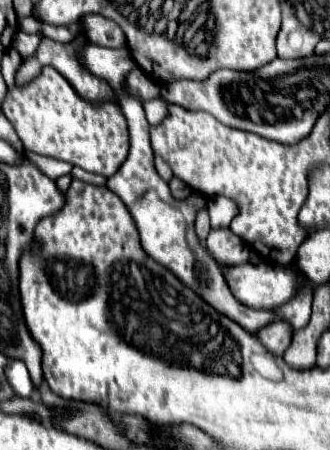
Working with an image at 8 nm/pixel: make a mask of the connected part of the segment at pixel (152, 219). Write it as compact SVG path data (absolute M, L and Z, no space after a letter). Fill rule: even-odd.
M125 95L125 97L119 97L119 103L121 103L119 107L127 119L131 147L129 147L129 155L127 155L125 163L121 165L121 169L107 179L107 187L113 189L113 193L117 193L121 197L121 201L127 205L129 213L133 215L145 253L151 255L163 267L167 267L183 285L197 291L197 295L205 303L209 303L217 313L233 319L249 333L255 333L261 327L261 323L267 325L275 319L287 319L293 325L293 329L305 327L311 317L311 297L313 297L311 293L313 291L305 291L305 295L299 295L297 299L293 299L293 303L285 303L285 307L279 307L277 311L255 311L255 309L249 309L243 303L239 303L229 293L229 287L223 281L219 281L219 265L213 257L209 257L207 249L201 245L201 241L195 233L197 211L207 207L205 197L189 195L187 199L175 199L171 195L169 185L159 177L159 173L155 171L155 165L153 165L153 151L149 145L149 123L145 119L141 101Z

